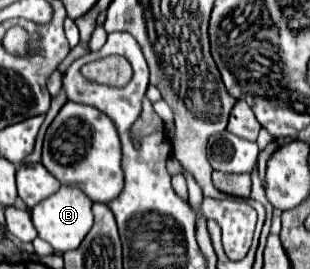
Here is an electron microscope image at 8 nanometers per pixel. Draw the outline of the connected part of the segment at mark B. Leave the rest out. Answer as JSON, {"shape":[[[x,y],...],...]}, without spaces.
{"shape":[[[61,186],[55,194],[51,194],[49,198],[45,198],[43,202],[39,202],[33,210],[31,210],[31,220],[39,232],[39,236],[49,242],[53,246],[53,250],[57,252],[67,252],[67,250],[75,250],[83,238],[87,236],[87,232],[93,226],[93,210],[91,210],[93,202],[75,186]]]}

